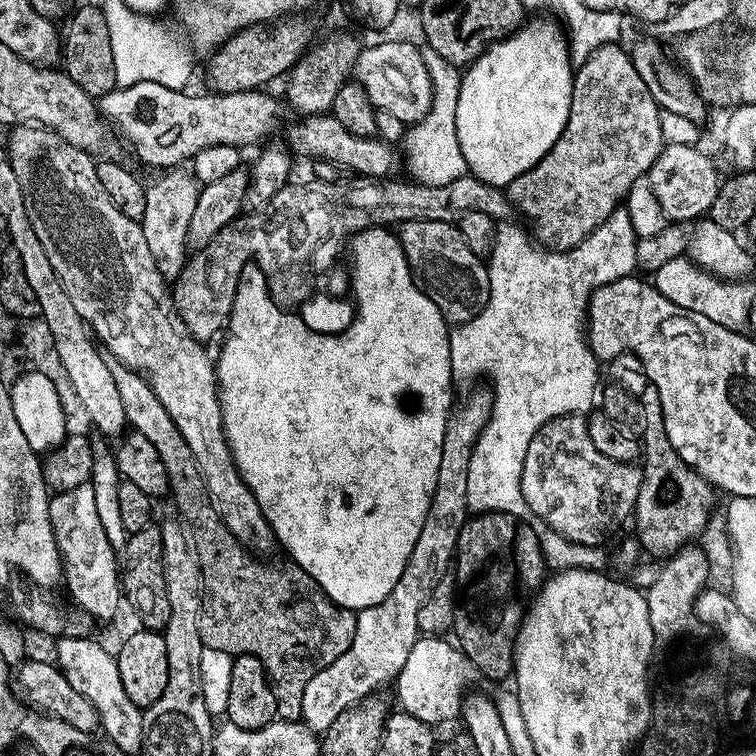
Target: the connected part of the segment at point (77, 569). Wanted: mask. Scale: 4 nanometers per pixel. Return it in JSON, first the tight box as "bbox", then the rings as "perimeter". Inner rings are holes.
{"bbox":[48,484,122,622],"perimeter":[[[83,484],[69,492],[56,492],[48,505],[62,561],[63,587],[68,587],[77,609],[90,613],[95,621],[109,622],[114,618],[118,600],[122,597],[122,572],[118,567],[118,552],[106,538],[105,527],[98,518],[91,484]]]}

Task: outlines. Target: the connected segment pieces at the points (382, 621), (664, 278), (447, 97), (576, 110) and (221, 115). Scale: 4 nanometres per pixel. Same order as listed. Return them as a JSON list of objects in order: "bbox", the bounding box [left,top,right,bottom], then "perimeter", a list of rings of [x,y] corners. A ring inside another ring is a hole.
[{"bbox":[300,387,493,734],"perimeter":[[[473,387],[465,395],[469,396],[461,404],[459,401],[449,415],[448,433],[442,442],[442,466],[438,466],[436,493],[426,514],[426,526],[422,526],[422,534],[418,534],[418,542],[414,542],[414,550],[406,562],[406,570],[402,570],[402,578],[398,578],[394,590],[390,590],[382,602],[356,612],[354,638],[346,654],[330,662],[328,668],[318,670],[318,674],[306,682],[300,716],[303,723],[317,734],[327,732],[334,718],[356,707],[361,700],[379,693],[383,684],[391,685],[399,676],[402,666],[406,666],[410,650],[417,647],[416,636],[421,635],[418,610],[422,610],[422,602],[426,602],[428,593],[449,571],[456,554],[460,527],[470,516],[466,498],[468,463],[472,447],[492,417],[493,393],[487,387],[480,387]]]},{"bbox":[652,256,754,331],"perimeter":[[[683,256],[666,262],[653,273],[652,283],[664,297],[696,314],[703,314],[712,322],[732,329],[745,331],[749,325],[749,314],[754,310],[754,292],[749,279],[725,280],[699,268],[689,257]]]},{"bbox":[402,50,468,186],"perimeter":[[[431,50],[424,52],[424,61],[432,82],[432,105],[422,119],[405,131],[402,156],[406,161],[406,168],[408,164],[409,174],[407,175],[417,184],[443,186],[456,178],[462,178],[468,172],[466,158],[462,158],[456,133],[458,90],[462,72],[457,65],[446,62],[446,58]]]},{"bbox":[506,43,665,252],"perimeter":[[[619,43],[603,44],[598,46],[598,50],[594,50],[594,54],[590,54],[590,58],[586,58],[583,64],[575,69],[572,78],[572,101],[570,102],[570,118],[566,118],[566,130],[562,130],[562,134],[558,138],[558,142],[554,142],[554,146],[546,154],[546,158],[539,160],[535,166],[526,174],[522,174],[518,178],[514,178],[514,182],[510,182],[507,186],[506,193],[511,201],[511,207],[524,211],[523,219],[530,225],[530,232],[539,243],[545,248],[553,249],[557,252],[567,252],[569,248],[576,248],[578,242],[582,242],[597,228],[602,222],[606,222],[606,218],[611,214],[625,199],[630,191],[634,180],[639,176],[647,176],[648,172],[654,166],[654,162],[658,158],[658,154],[664,149],[665,141],[662,134],[662,122],[660,121],[661,107],[657,104],[656,99],[650,94],[650,90],[646,86],[646,82],[642,82],[642,78],[638,74],[638,70],[634,70],[634,62],[631,55],[627,51],[620,49]]]},{"bbox":[98,82,280,170],"perimeter":[[[138,82],[134,86],[126,86],[121,88],[117,86],[110,94],[99,97],[98,107],[100,115],[104,117],[109,125],[112,124],[116,128],[120,128],[120,132],[124,135],[124,140],[130,147],[136,151],[136,156],[144,164],[150,164],[155,170],[171,170],[177,166],[183,165],[185,162],[191,161],[192,157],[198,154],[198,150],[206,150],[206,146],[218,146],[225,144],[226,146],[234,146],[240,148],[244,144],[256,144],[263,136],[268,136],[272,132],[272,127],[276,124],[276,119],[280,116],[280,104],[272,96],[267,96],[267,91],[257,90],[255,92],[221,92],[219,94],[207,94],[208,96],[191,96],[191,91],[171,88],[170,86],[158,86],[158,82]]]}]

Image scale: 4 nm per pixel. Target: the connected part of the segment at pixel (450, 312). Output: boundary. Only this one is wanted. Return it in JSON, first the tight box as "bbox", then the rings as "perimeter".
{"bbox":[399,221,490,325],"perimeter":[[[406,221],[399,225],[400,245],[416,285],[442,310],[449,325],[465,324],[484,309],[490,294],[488,265],[466,246],[455,223]]]}

